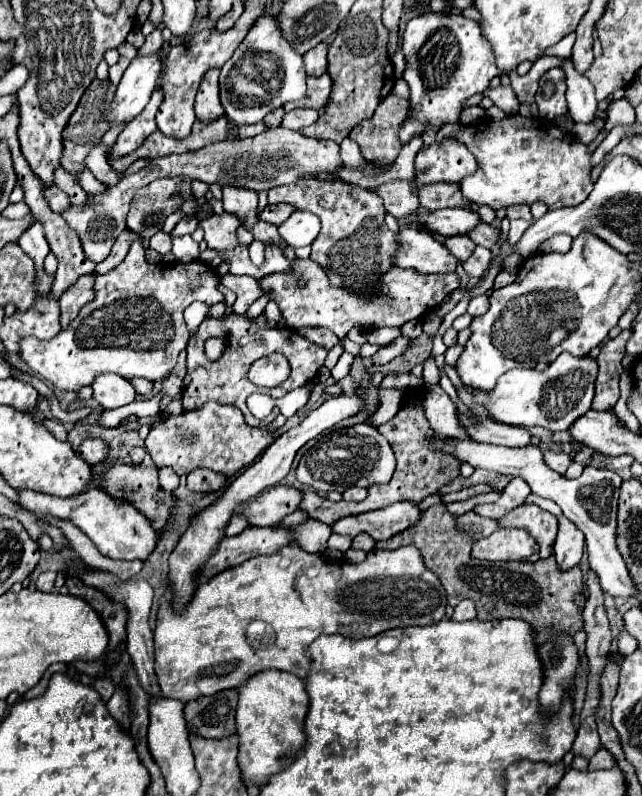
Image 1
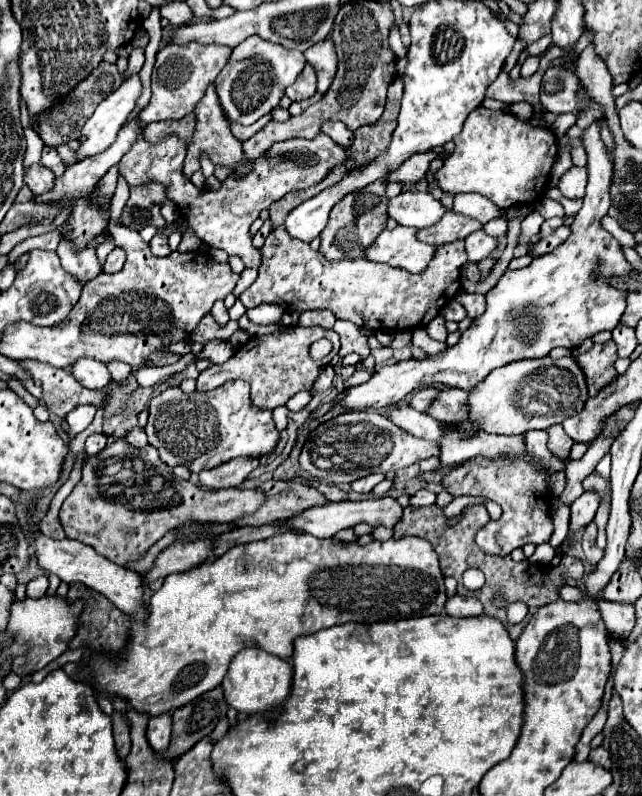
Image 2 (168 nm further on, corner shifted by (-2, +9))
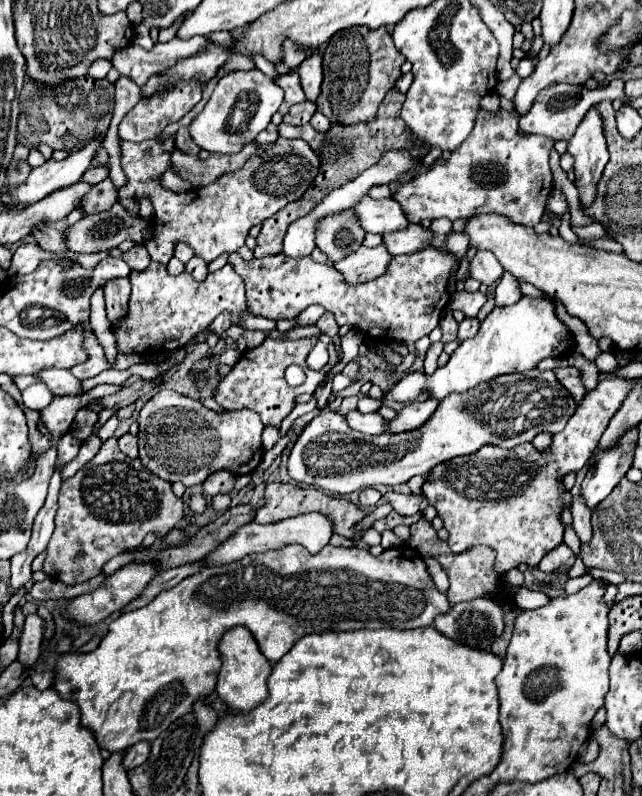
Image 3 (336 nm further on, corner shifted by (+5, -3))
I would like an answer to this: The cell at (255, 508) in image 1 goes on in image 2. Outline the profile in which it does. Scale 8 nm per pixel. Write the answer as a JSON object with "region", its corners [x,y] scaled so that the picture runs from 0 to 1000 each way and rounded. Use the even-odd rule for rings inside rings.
{"region":[[[181,550],[131,580],[128,603],[93,638],[93,658],[103,676],[125,678],[171,706],[193,711],[199,704],[218,701],[259,668],[293,653],[364,656],[380,646],[399,643],[411,628],[414,623],[402,616],[318,616],[299,606],[277,603],[268,588],[246,575],[240,560],[206,563],[193,550]]]}

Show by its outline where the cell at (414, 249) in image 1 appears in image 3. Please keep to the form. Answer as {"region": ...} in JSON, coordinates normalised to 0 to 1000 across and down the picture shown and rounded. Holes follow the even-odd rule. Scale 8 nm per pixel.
{"region":[[[590,307],[584,312],[562,309],[556,317],[544,319],[540,324],[528,327],[519,334],[534,344],[534,349],[544,357],[565,357],[565,354],[597,347],[603,342],[609,327],[612,327],[612,322],[603,317],[603,312],[597,307]]]}

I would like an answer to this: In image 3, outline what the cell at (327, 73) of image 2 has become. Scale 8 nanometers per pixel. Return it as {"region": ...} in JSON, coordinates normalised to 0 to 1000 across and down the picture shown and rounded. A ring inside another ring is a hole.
{"region":[[[484,68],[472,75],[472,80],[463,85],[469,95],[469,108],[475,113],[475,121],[481,128],[491,128],[497,121],[497,111],[503,103],[503,73],[500,68]]]}

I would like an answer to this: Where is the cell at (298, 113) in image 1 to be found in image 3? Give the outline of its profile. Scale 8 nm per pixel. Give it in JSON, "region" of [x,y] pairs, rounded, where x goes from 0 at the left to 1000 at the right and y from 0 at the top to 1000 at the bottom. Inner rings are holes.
{"region":[[[472,128],[472,131],[460,131],[441,148],[444,156],[456,156],[456,158],[466,158],[466,156],[478,156],[484,151],[484,146],[491,143],[491,131],[488,128]]]}

